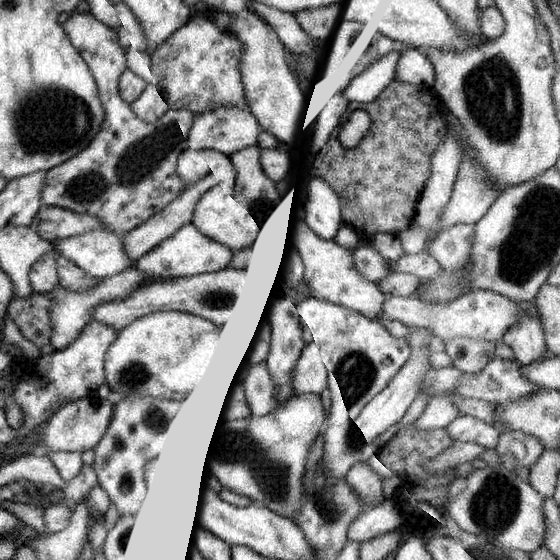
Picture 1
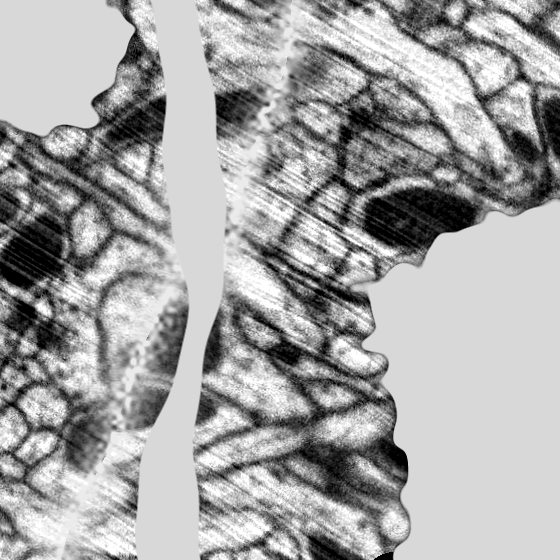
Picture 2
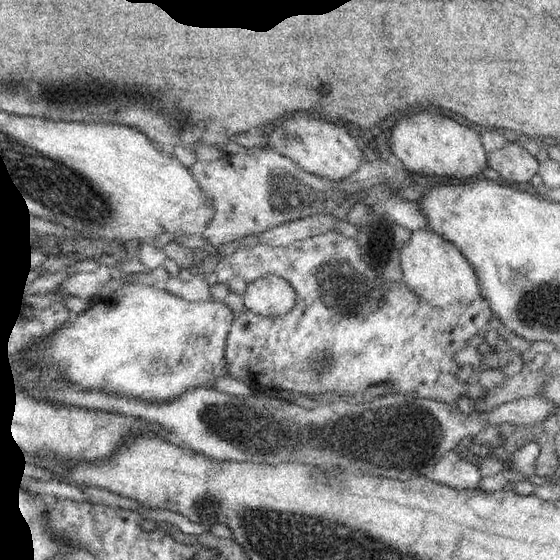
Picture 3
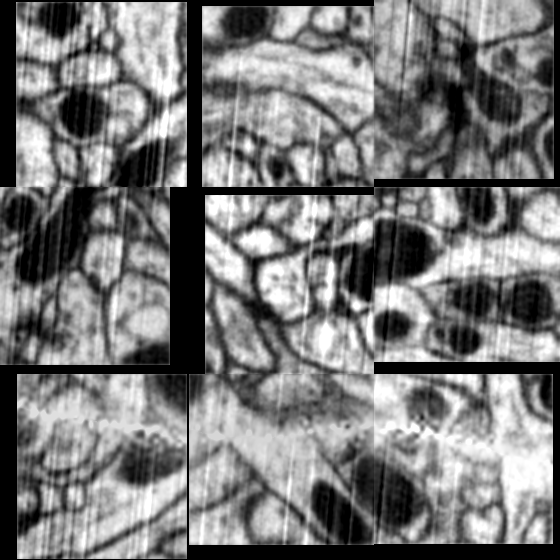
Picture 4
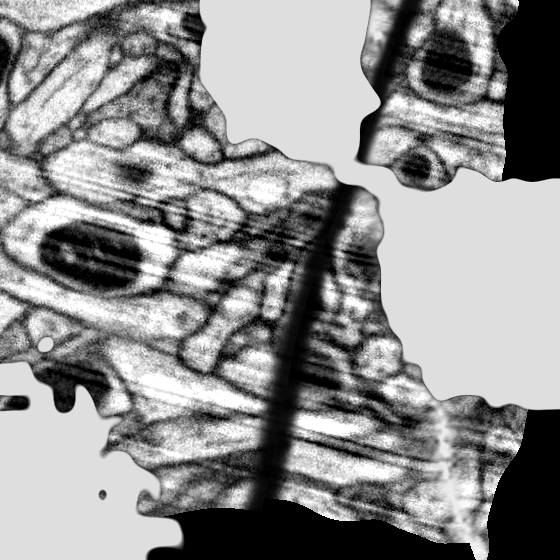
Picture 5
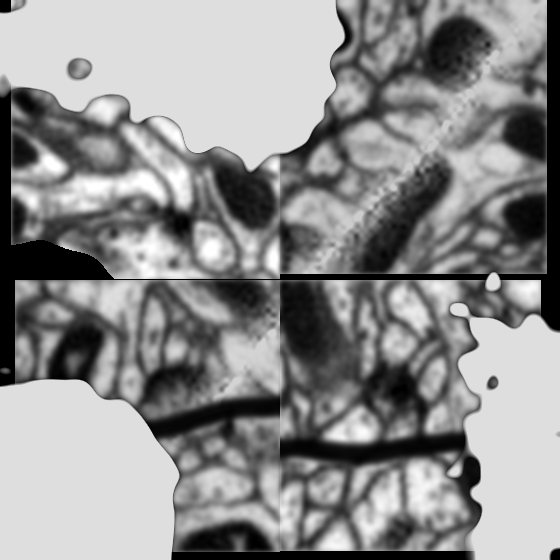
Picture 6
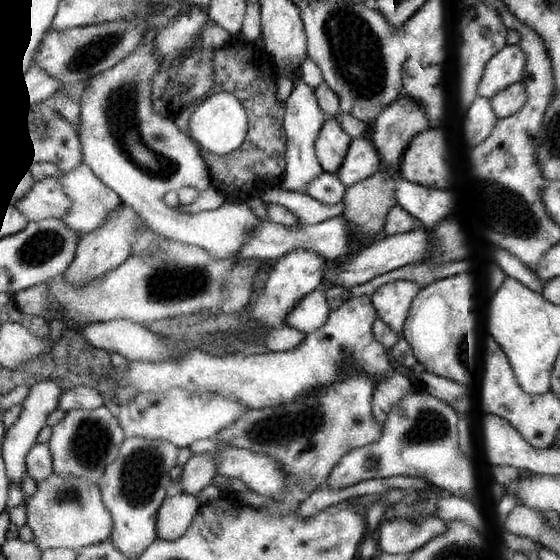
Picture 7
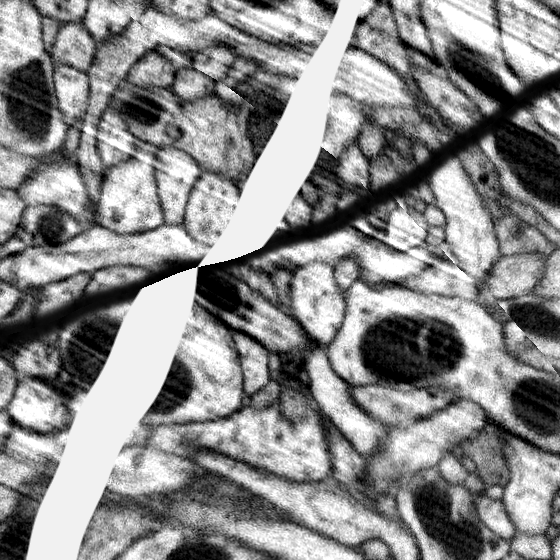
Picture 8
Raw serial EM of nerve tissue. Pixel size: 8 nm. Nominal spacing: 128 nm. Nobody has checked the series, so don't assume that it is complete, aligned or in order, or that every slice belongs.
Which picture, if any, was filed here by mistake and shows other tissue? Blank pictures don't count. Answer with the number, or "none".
3

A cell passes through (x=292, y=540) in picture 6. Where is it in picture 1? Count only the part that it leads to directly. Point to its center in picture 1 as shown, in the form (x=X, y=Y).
(x=13, y=207)

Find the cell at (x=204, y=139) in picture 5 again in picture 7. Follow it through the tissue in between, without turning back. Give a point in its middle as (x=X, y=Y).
(x=363, y=160)

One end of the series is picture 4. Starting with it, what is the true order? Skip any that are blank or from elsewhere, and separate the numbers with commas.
4, 2, 5, 8, 6, 7, 1

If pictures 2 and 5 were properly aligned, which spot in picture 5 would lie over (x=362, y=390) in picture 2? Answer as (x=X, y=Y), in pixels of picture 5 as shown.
(x=188, y=352)

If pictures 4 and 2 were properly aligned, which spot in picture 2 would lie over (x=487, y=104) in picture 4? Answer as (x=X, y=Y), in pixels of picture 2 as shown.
(x=530, y=66)

